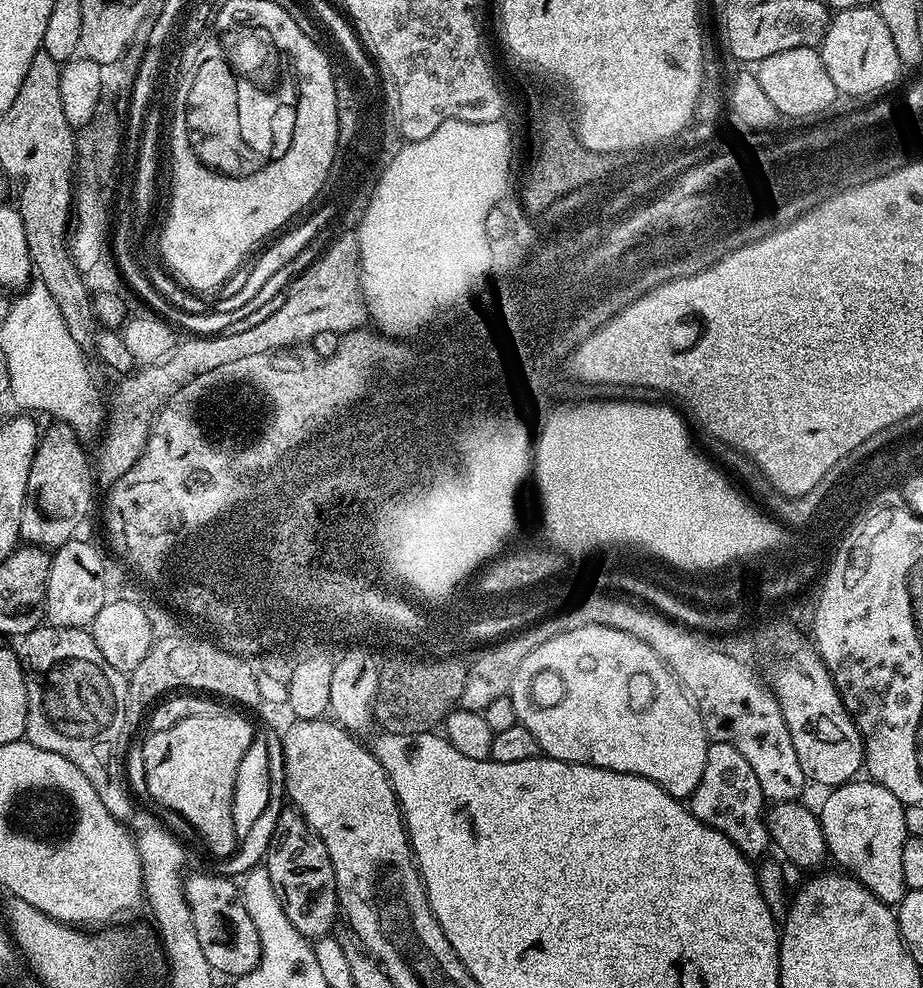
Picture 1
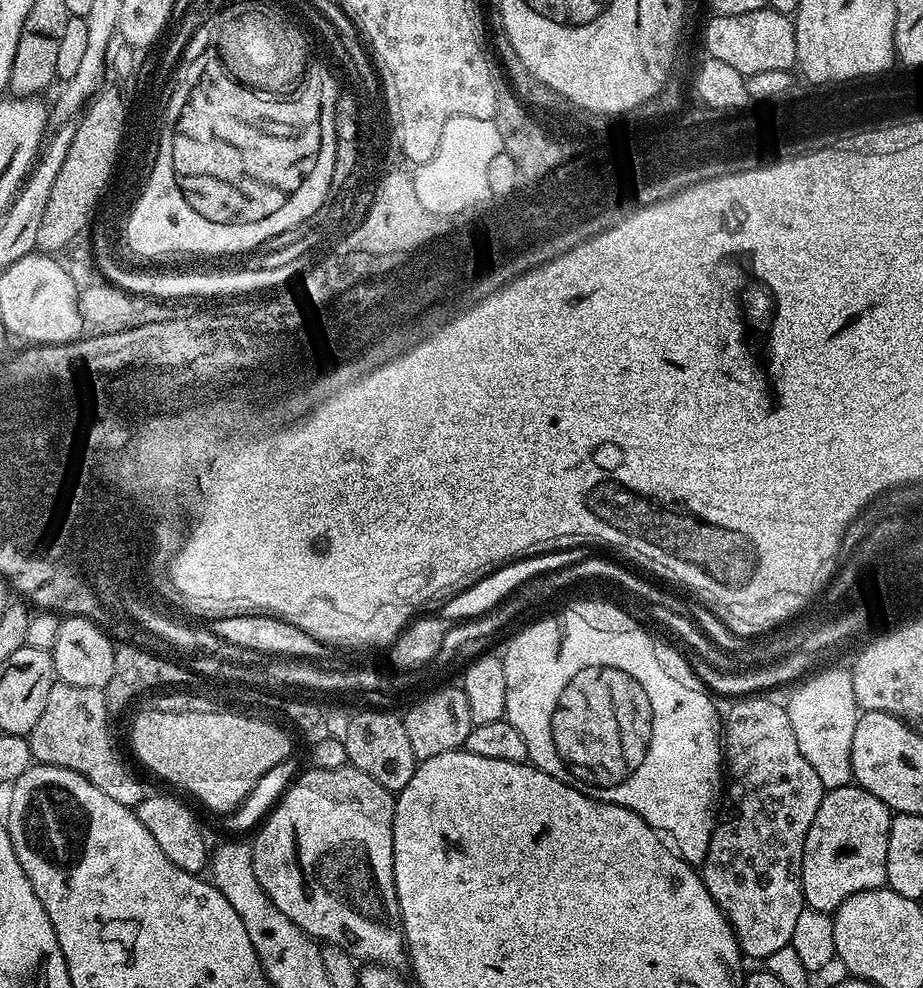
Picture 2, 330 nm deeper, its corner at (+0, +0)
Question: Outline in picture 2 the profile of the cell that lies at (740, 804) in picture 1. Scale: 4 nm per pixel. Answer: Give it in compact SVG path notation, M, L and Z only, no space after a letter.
M753 694L733 699L729 703L732 705L729 706L728 713L726 711L723 713L722 760L726 765L726 807L723 809L722 819L717 823L714 834L710 838L708 853L702 865L702 875L706 890L710 890L710 898L714 898L714 902L720 907L722 914L730 922L741 953L749 961L752 959L760 960L760 962L767 961L768 956L774 954L775 951L789 947L791 934L794 932L794 926L797 925L798 916L806 908L804 892L800 888L802 886L802 858L804 857L804 847L806 846L806 834L814 822L814 814L818 814L818 806L822 802L826 791L822 786L822 778L818 778L814 766L810 766L810 762L806 762L806 758L802 758L802 750L798 750L798 738L794 738L794 726L790 726L790 714L787 707L781 701L779 704L778 701L767 700L767 698L769 697L764 694Z

